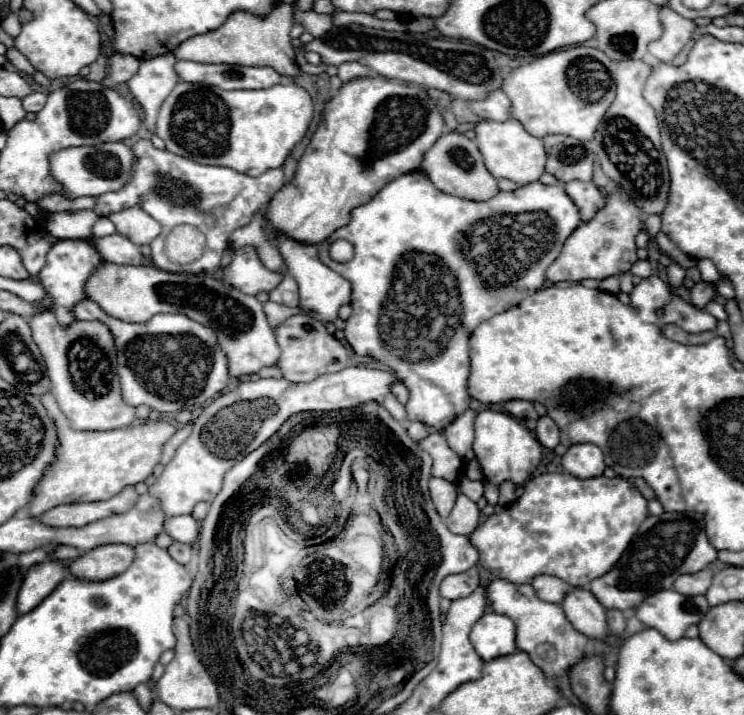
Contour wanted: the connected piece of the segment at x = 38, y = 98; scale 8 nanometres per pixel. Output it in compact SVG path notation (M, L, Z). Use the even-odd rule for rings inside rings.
M32 92L30 96L22 98L22 106L26 112L40 112L40 108L44 108L46 104L46 94L42 92Z

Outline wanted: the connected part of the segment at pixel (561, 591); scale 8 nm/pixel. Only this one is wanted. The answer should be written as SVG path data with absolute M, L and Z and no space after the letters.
M536 576L532 580L532 588L536 590L538 598L542 600L548 600L548 602L562 602L562 598L566 596L566 592L572 590L570 584L564 584L560 578L556 576Z

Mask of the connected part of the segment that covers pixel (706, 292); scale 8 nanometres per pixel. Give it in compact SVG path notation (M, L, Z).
M700 280L700 282L696 282L694 288L690 290L690 302L692 302L694 306L698 306L698 308L704 308L710 300L714 300L714 296L716 296L716 284L714 284L714 282L704 282L704 280Z

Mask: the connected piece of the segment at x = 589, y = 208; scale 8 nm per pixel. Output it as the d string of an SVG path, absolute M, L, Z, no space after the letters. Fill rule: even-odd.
M568 182L564 184L564 192L572 198L572 202L578 206L582 222L590 222L598 210L606 206L606 198L600 188L594 186L594 182Z

